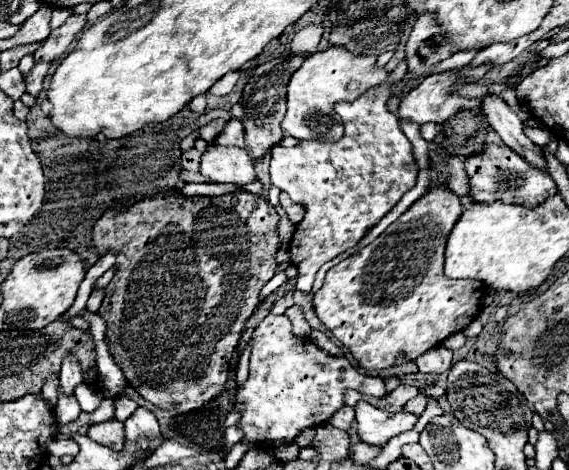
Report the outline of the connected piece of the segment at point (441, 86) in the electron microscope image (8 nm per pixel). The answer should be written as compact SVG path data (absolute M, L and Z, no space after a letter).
M471 64L465 66L463 70L451 70L451 72L443 72L443 74L431 74L427 76L419 86L415 86L413 90L409 90L403 98L401 98L401 104L399 104L399 110L397 110L397 116L401 120L413 120L417 122L419 126L427 124L427 122L435 122L435 124L443 124L445 120L449 120L453 114L457 114L459 110L467 108L471 112L479 112L479 106L481 106L481 100L465 100L465 98L459 98L459 96L451 96L449 90L453 84L459 82L459 78L467 76L471 78L471 82L477 82L485 76L485 72L489 72L489 66L479 66L479 68L473 68Z

